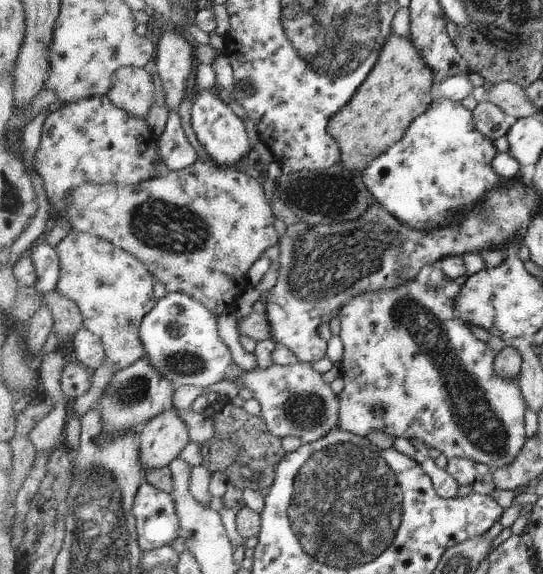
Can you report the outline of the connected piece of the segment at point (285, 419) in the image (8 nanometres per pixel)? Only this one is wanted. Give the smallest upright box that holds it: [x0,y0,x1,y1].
[238,362,339,445]

